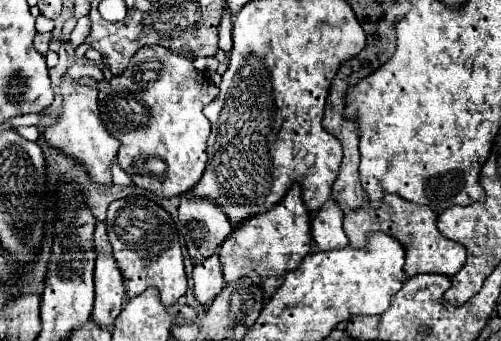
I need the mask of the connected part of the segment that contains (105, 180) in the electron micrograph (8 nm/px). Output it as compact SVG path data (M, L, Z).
M62 76L60 90L62 90L62 96L64 96L62 110L54 118L54 122L44 130L46 144L56 148L58 152L70 156L80 166L84 166L92 182L96 182L100 186L112 186L110 166L116 160L116 154L118 154L118 148L120 148L120 140L114 138L108 132L108 128L104 126L104 122L100 120L98 90L96 88L88 88L88 86L80 86L76 80L66 78L66 76Z

